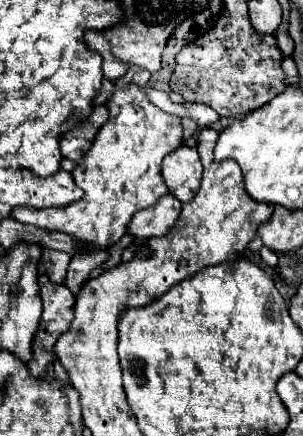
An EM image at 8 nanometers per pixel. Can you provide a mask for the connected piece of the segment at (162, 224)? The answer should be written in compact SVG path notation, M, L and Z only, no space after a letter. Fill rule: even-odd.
M167 193L165 197L161 197L161 201L157 201L157 205L137 213L129 223L127 233L139 239L161 237L169 233L169 229L177 223L181 215L181 207L183 203L173 193Z

